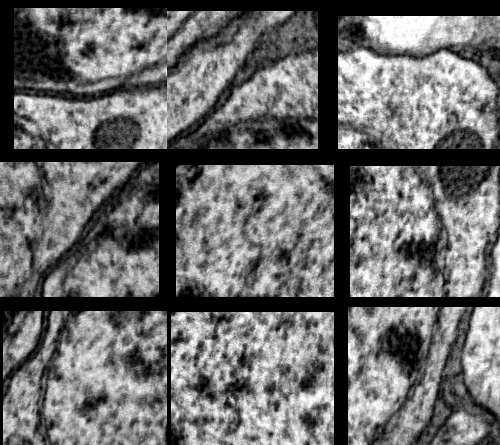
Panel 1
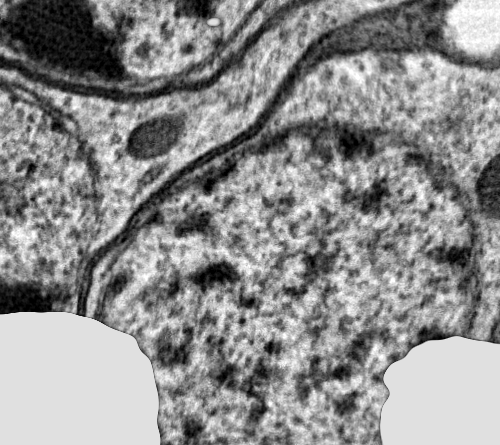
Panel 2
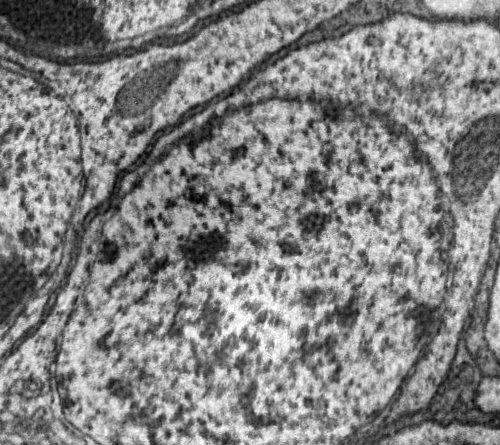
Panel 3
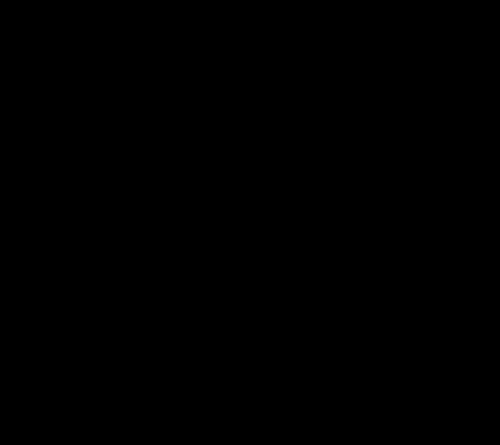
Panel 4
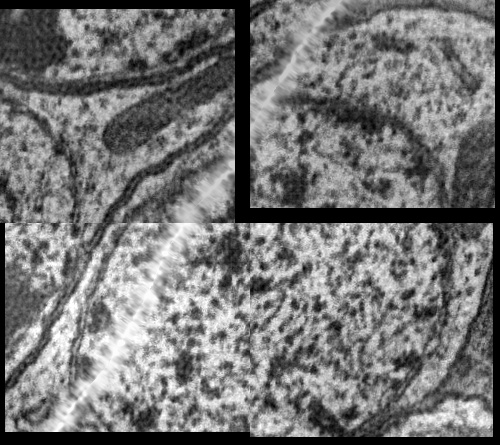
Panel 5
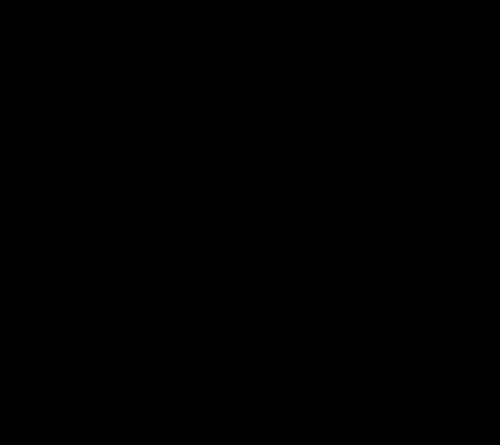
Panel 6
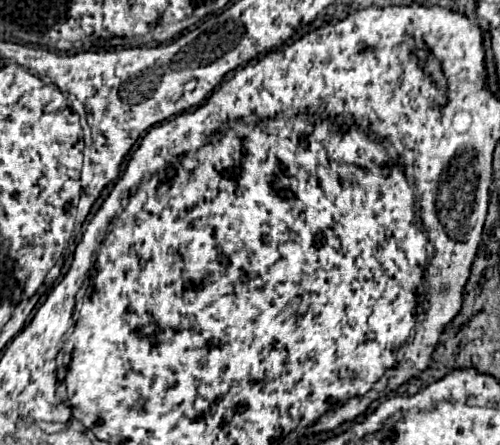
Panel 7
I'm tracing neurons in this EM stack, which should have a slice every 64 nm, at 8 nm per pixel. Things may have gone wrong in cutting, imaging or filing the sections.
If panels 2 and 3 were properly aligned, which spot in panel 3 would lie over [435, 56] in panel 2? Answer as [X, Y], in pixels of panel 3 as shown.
[409, 22]

